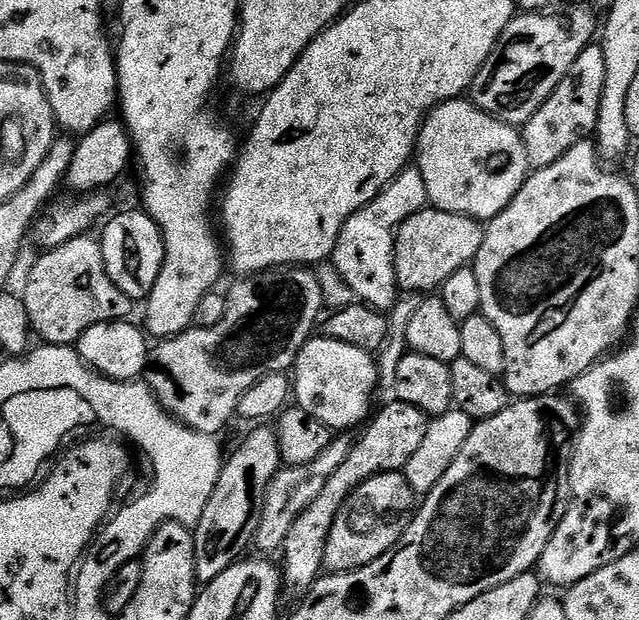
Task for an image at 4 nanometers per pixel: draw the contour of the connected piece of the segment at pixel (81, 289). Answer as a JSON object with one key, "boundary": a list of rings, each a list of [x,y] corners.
{"boundary":[[[91,235],[74,237],[69,239],[69,243],[61,243],[56,249],[38,255],[40,257],[36,259],[35,266],[27,273],[27,286],[21,289],[21,296],[34,336],[40,342],[74,346],[75,340],[85,336],[90,329],[95,329],[98,325],[99,328],[106,327],[110,321],[126,321],[132,316],[133,302],[115,286],[113,279],[109,279],[103,262],[103,247],[96,238],[94,241]]]}

